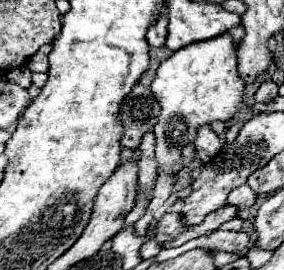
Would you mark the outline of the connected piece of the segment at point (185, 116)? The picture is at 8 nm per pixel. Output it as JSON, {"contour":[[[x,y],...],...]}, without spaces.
{"contour":[[[222,34],[206,42],[184,46],[158,66],[150,90],[160,104],[158,122],[154,126],[154,160],[158,164],[158,172],[166,170],[176,176],[176,170],[182,168],[178,162],[178,158],[182,158],[182,146],[194,142],[198,128],[210,126],[216,120],[228,122],[242,106],[246,92],[244,80],[236,70],[236,44],[232,44],[228,34]]]}

